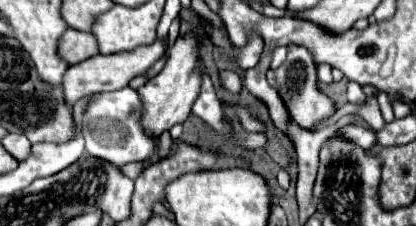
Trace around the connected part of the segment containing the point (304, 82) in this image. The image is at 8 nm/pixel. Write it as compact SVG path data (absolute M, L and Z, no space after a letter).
M288 44L288 56L284 64L276 70L276 90L288 110L288 118L298 124L302 130L314 130L326 118L330 118L336 110L334 102L318 90L318 76L316 76L316 60L304 46Z

